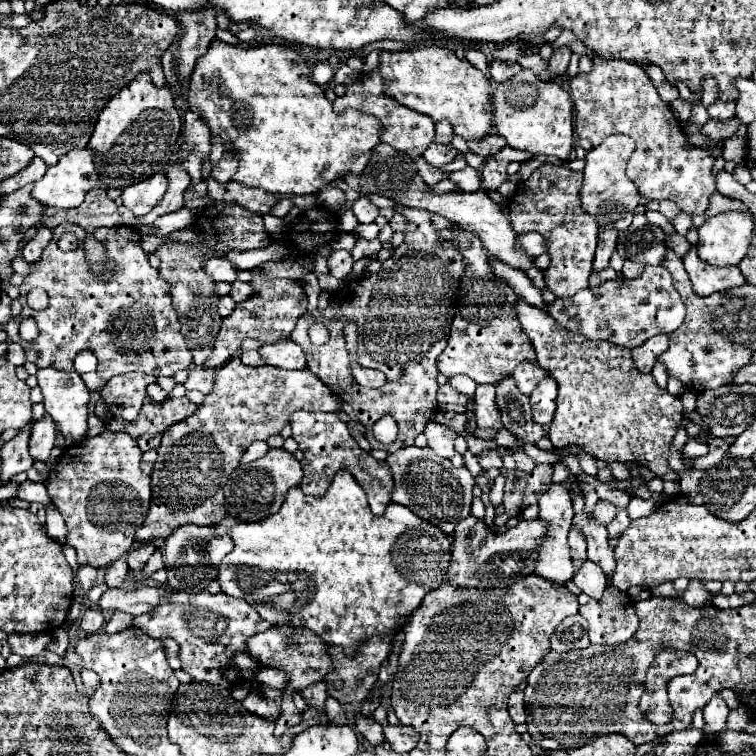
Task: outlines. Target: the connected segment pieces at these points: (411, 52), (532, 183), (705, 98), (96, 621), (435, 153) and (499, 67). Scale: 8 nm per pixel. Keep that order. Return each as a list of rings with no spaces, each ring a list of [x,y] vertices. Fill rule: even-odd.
[[[421,45],[395,53],[383,51],[379,71],[385,81],[387,97],[417,113],[429,115],[435,123],[447,119],[463,139],[481,139],[491,131],[493,95],[489,91],[489,79],[453,51],[437,45]]]
[[[543,163],[531,173],[531,177],[517,189],[517,193],[509,201],[511,225],[515,233],[537,231],[547,241],[547,253],[551,257],[551,263],[543,271],[543,275],[545,287],[555,293],[555,297],[573,297],[573,293],[589,287],[599,225],[591,219],[589,213],[581,209],[581,181],[583,173],[571,171],[561,165]]]
[[[707,77],[707,79],[703,81],[701,103],[703,103],[703,107],[709,107],[709,105],[713,105],[715,101],[717,101],[717,83],[715,83],[713,77]]]
[[[85,609],[85,613],[81,615],[81,621],[79,621],[79,629],[85,631],[87,635],[101,631],[103,625],[105,625],[105,617],[99,609]]]
[[[431,143],[425,153],[423,159],[433,165],[433,167],[443,167],[447,163],[451,163],[455,157],[459,155],[457,149],[453,149],[453,145],[439,145],[439,143]]]
[[[491,61],[489,65],[489,73],[497,83],[503,83],[515,75],[519,75],[523,71],[523,67],[519,63],[505,63],[505,61]]]

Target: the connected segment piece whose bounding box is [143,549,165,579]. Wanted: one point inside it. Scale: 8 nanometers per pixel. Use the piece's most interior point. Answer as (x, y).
(155, 563)

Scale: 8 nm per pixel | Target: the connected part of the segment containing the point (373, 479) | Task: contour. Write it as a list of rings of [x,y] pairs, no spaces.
[[[295,411],[293,413],[293,439],[299,443],[299,449],[305,453],[301,459],[305,477],[301,481],[301,489],[309,495],[321,495],[331,485],[335,473],[339,469],[345,469],[353,473],[357,483],[363,487],[363,491],[369,497],[371,511],[375,515],[381,515],[385,511],[385,505],[389,503],[389,493],[393,487],[391,469],[387,463],[373,459],[367,451],[363,451],[355,439],[349,435],[347,425],[333,413],[314,413],[308,411]]]

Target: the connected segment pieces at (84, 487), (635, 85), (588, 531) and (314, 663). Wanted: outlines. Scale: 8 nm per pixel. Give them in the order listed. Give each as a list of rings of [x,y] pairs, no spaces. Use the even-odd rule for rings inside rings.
[[[105,429],[103,433],[85,439],[80,445],[73,445],[64,449],[57,471],[53,471],[45,483],[47,493],[53,505],[65,519],[67,525],[67,539],[65,545],[77,551],[79,565],[91,567],[107,567],[109,563],[117,561],[121,555],[129,551],[133,545],[133,533],[145,519],[149,509],[151,497],[151,479],[141,471],[141,449],[127,433],[113,433]]]
[[[593,59],[591,73],[579,73],[569,79],[569,93],[575,105],[575,131],[581,139],[589,139],[593,147],[601,145],[601,141],[613,133],[631,135],[637,143],[637,149],[633,157],[627,163],[627,175],[635,181],[639,195],[645,199],[671,199],[675,201],[681,211],[697,215],[705,213],[709,207],[709,197],[715,193],[715,175],[713,175],[713,155],[705,149],[691,147],[685,139],[685,133],[681,131],[681,123],[675,119],[671,107],[663,103],[645,73],[639,65],[617,61],[617,59]]]
[[[577,497],[573,507],[575,507],[573,525],[577,525],[579,531],[587,539],[589,559],[595,561],[597,565],[601,565],[605,575],[611,577],[611,573],[615,569],[615,557],[613,557],[613,549],[609,547],[609,535],[605,533],[605,527],[601,523],[597,523],[595,519],[589,519],[585,515],[585,501],[583,501],[583,497]]]
[[[275,623],[271,625],[267,631],[257,633],[253,637],[247,639],[247,653],[257,661],[257,663],[265,663],[267,667],[279,669],[287,675],[287,683],[282,691],[281,711],[279,712],[275,735],[283,735],[289,726],[293,726],[301,721],[302,711],[293,705],[293,693],[317,683],[317,681],[325,681],[325,677],[333,671],[333,663],[329,659],[327,653],[327,643],[321,641],[321,637],[313,631],[309,631],[305,625],[293,625],[293,623]]]

